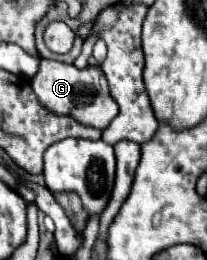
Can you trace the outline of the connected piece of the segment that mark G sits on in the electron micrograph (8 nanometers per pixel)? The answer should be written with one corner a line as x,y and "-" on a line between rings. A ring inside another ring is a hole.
42,59
38,73
30,79
30,87
34,89
38,101
52,113
72,115
80,123
96,129
106,129
110,121
118,115
118,105
108,93
108,81
100,67
88,65
84,69
78,69
76,65
-
92,95
94,95
94,101
92,101

